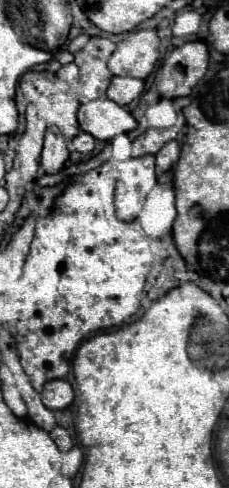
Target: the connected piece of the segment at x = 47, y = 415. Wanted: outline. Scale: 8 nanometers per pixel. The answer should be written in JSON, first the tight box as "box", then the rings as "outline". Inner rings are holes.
{"box":[28,401,56,431],"outline":[[[40,401],[40,407],[28,407],[28,415],[30,419],[38,425],[38,427],[44,427],[46,431],[52,431],[56,427],[56,417],[50,409],[46,409]]]}

